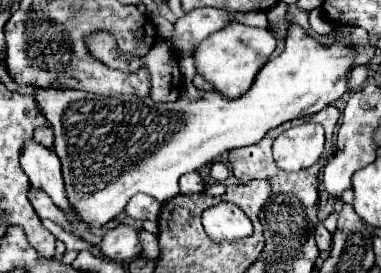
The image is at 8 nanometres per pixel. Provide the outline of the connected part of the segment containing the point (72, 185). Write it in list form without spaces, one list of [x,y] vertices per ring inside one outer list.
[[[291,24],[285,40],[285,50],[277,58],[269,60],[257,74],[249,92],[235,100],[227,100],[219,92],[201,92],[193,84],[185,86],[183,96],[177,102],[167,104],[155,104],[149,96],[97,96],[81,90],[39,90],[35,98],[55,132],[53,152],[63,164],[67,198],[71,198],[75,210],[81,210],[79,220],[89,226],[103,226],[123,212],[129,198],[137,192],[149,194],[159,202],[167,202],[179,194],[177,182],[183,174],[201,170],[203,166],[219,160],[221,154],[231,148],[243,148],[259,142],[267,130],[277,128],[287,120],[315,114],[339,100],[347,90],[347,72],[355,66],[355,50],[339,40],[325,46],[313,40],[297,24]]]

